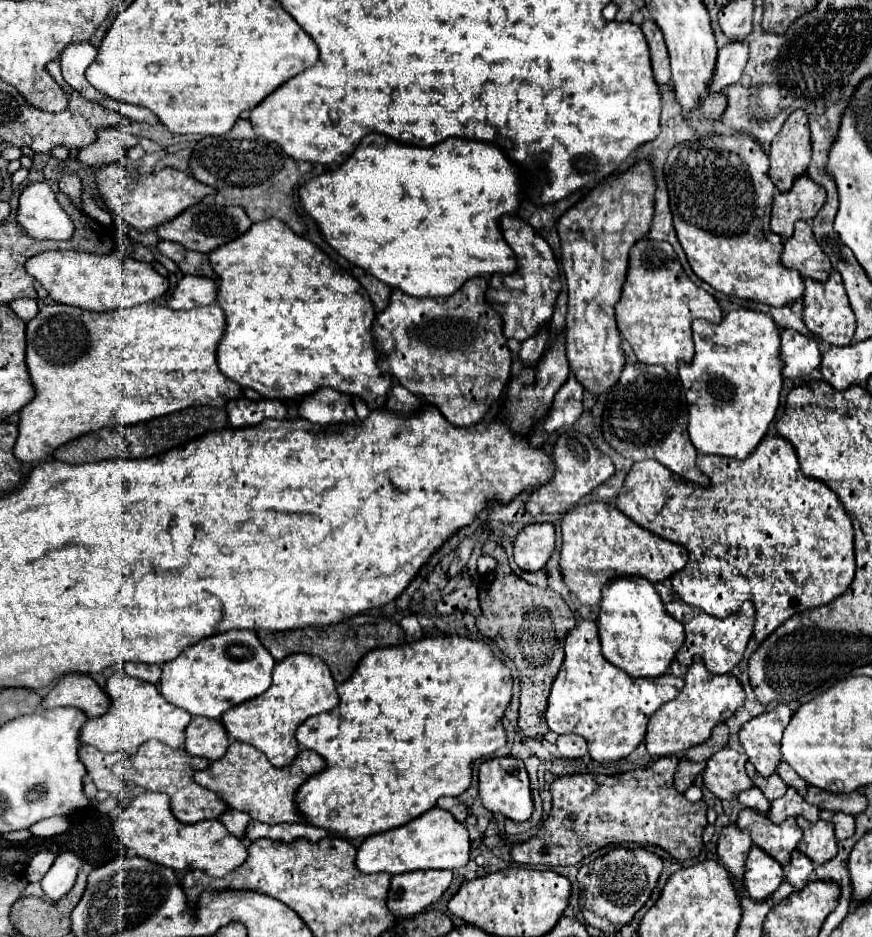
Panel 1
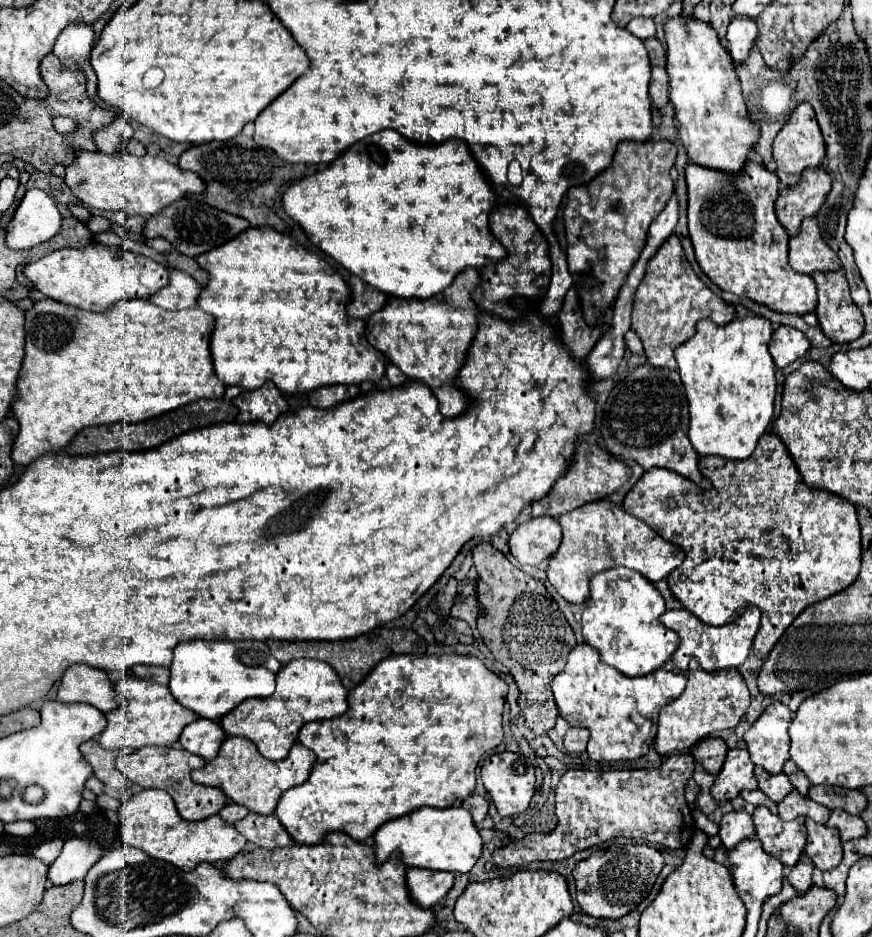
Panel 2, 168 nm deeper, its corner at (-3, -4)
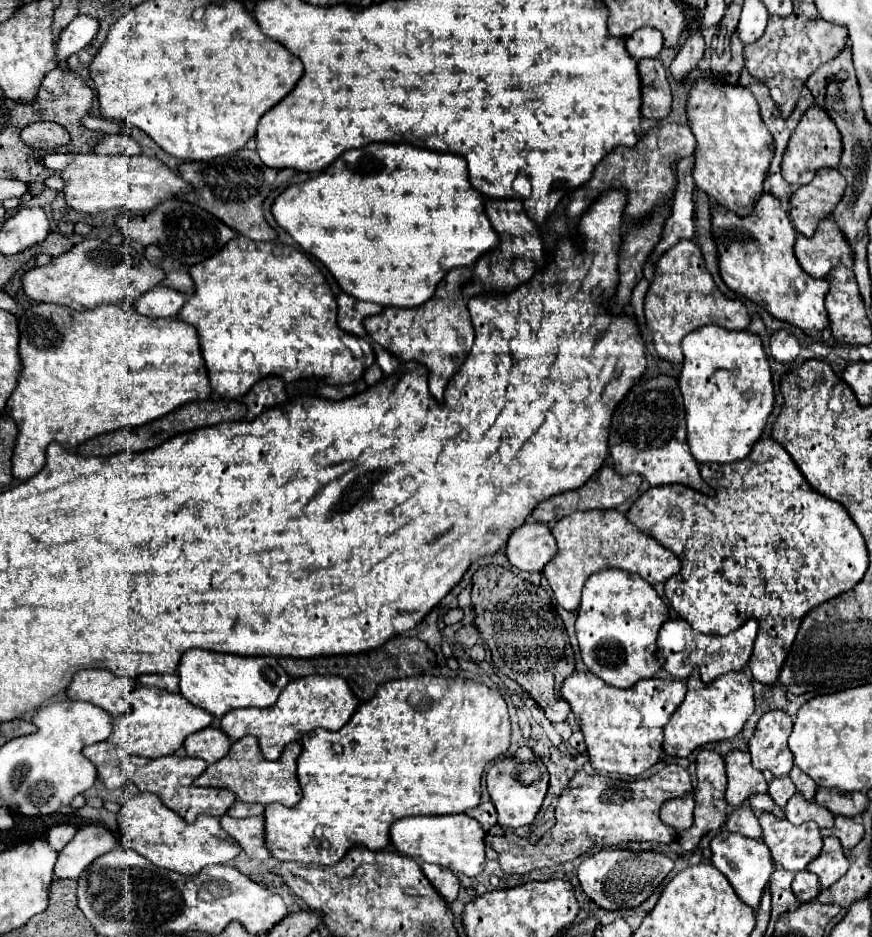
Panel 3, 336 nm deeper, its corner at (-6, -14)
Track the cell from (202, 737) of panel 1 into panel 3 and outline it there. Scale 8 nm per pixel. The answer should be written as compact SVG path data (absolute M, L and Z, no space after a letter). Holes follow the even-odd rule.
M210 725L198 733L192 733L184 741L184 749L190 757L204 759L206 763L216 763L220 761L228 749L230 749L230 739L224 735L224 731L216 725Z

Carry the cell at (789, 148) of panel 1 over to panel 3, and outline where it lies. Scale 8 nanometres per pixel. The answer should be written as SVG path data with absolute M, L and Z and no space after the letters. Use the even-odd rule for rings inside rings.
M812 105L800 119L798 127L794 129L788 147L782 155L782 177L790 185L806 185L814 179L814 173L822 167L836 167L840 161L842 141L836 125L832 125L832 119L826 115L826 111L818 105Z

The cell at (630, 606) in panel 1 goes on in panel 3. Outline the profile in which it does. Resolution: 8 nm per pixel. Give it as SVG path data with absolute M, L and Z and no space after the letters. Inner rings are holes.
M604 569L594 573L582 591L582 603L578 607L578 621L576 621L576 635L582 653L584 665L602 681L612 687L628 689L642 679L654 677L662 669L662 661L656 655L656 637L662 623L668 619L668 607L658 597L656 589L644 581L640 575L622 571L622 569Z

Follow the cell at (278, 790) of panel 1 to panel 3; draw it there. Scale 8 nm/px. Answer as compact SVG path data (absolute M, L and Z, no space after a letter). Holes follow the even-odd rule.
M242 737L232 743L226 757L222 757L214 765L208 765L208 769L196 779L196 785L228 789L242 803L260 803L260 805L282 803L286 807L294 807L302 799L302 787L296 775L296 761L300 757L300 751L302 751L300 745L294 741L284 749L278 761L266 761L258 749L258 741L254 737Z

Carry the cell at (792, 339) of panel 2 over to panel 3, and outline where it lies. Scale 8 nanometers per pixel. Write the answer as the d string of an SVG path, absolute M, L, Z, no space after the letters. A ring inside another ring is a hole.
M776 331L770 337L770 353L778 363L792 363L800 353L800 341L790 331Z

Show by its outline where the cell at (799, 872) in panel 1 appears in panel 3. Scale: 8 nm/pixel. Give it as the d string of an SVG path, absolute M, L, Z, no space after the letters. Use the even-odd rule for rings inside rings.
M800 871L796 873L794 881L792 881L792 891L794 895L806 903L806 901L814 901L816 895L820 893L820 883L818 883L818 877L810 871Z

